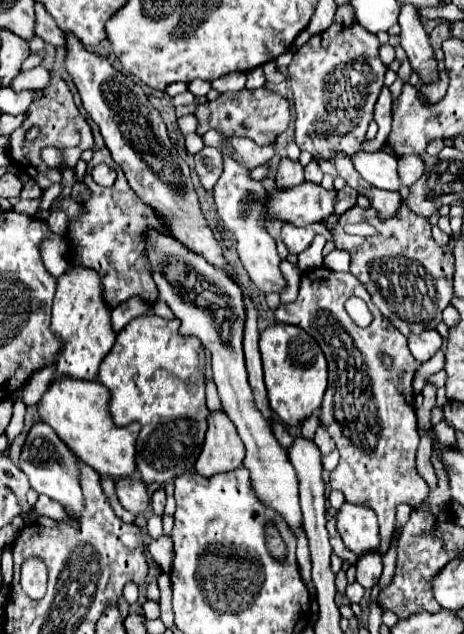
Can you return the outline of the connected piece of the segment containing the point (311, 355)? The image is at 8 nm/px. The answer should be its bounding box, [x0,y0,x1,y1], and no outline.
[259,323,327,427]

